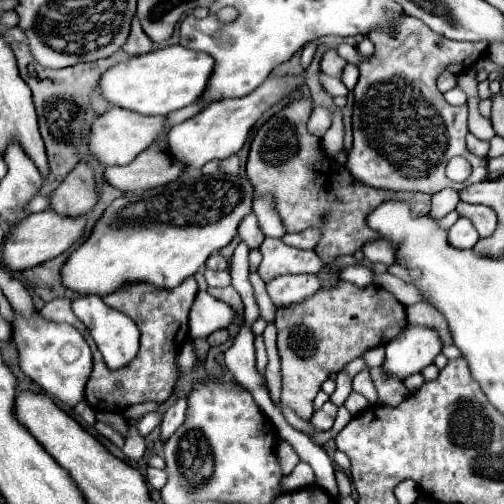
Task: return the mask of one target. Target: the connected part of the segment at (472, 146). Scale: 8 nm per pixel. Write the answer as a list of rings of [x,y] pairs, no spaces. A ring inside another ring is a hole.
[[[467,134],[467,148],[471,154],[479,156],[479,158],[485,158],[487,152],[489,152],[489,142],[483,142],[479,138],[475,138],[473,134]]]

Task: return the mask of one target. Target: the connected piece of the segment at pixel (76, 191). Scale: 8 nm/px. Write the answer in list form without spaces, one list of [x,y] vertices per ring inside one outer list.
[[[79,162],[49,198],[51,208],[63,216],[87,214],[97,204],[93,166]]]

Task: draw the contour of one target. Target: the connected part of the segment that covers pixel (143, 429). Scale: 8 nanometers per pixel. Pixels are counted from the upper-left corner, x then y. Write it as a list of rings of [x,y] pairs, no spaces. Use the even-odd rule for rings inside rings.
[[[149,412],[149,414],[145,414],[145,416],[137,422],[137,432],[139,432],[141,436],[147,436],[159,422],[161,422],[161,414],[159,414],[159,412]]]

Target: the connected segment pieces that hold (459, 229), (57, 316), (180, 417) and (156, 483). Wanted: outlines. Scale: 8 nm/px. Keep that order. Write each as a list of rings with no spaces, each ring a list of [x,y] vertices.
[[[459,218],[447,232],[447,240],[449,244],[453,244],[453,248],[473,248],[479,240],[477,230],[473,228],[473,224],[467,218]]]
[[[67,298],[51,300],[51,302],[47,302],[39,312],[41,312],[41,316],[45,316],[47,320],[53,320],[53,322],[67,322],[67,324],[75,326],[83,336],[87,334],[83,322],[81,322],[77,316],[73,316],[73,310],[71,310],[71,304],[69,304]]]
[[[177,398],[163,414],[161,422],[161,440],[169,440],[175,430],[183,424],[185,420],[185,408],[187,408],[187,398]]]
[[[147,468],[147,480],[155,490],[161,490],[167,482],[167,472],[165,470],[157,470],[157,468]]]

